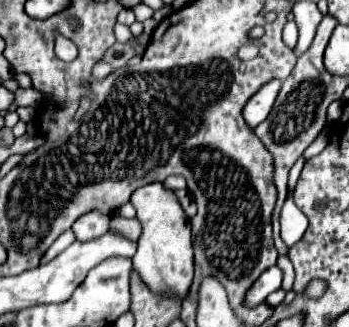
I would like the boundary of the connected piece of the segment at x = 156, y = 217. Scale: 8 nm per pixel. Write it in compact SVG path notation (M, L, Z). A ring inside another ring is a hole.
M149 183L131 195L131 203L137 209L137 219L143 227L133 267L151 291L185 297L193 279L193 239L189 217L185 215L175 191L167 189L163 183Z

